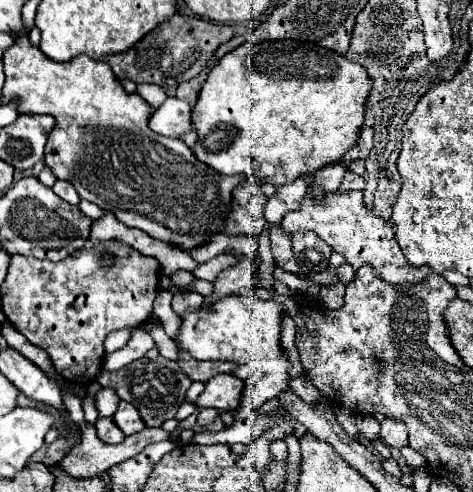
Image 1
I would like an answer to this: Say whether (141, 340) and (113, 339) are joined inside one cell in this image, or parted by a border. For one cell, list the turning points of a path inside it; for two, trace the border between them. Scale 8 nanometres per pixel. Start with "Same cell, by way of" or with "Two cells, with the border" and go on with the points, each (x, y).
Two cells, with the border (106, 356), (110, 355), (112, 352), (115, 352), (116, 350), (119, 350), (121, 347), (124, 347), (130, 341), (133, 329)

